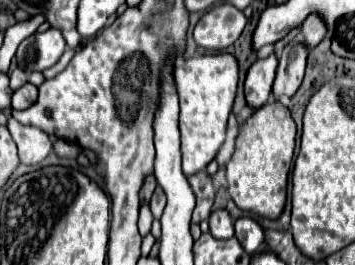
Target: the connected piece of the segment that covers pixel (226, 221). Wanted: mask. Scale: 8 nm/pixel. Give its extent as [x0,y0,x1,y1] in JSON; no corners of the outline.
[209,210,233,240]

